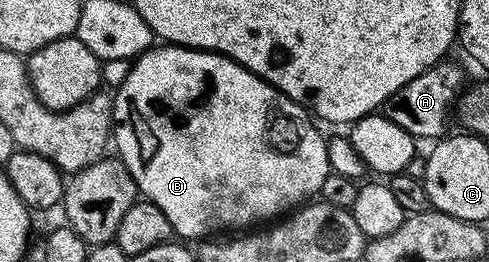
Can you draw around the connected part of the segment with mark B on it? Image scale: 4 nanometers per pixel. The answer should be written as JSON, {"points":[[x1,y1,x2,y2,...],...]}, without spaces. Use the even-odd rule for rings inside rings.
{"points":[[181,46,152,47,147,47,129,65,131,68,127,70,126,77,123,78,122,85,118,88,118,93,116,91,113,93,114,123,112,125,112,144,113,147,118,147,119,153,117,152,117,155,120,157,122,165,128,170,128,174,132,174,139,193,145,199,151,200,156,206,160,206,160,210,164,210,164,218,168,218,168,222,179,237,187,236,187,238,182,238,187,241,194,239,194,241,197,241,199,238,221,233,218,232,221,228,242,228,238,230,246,230,249,229,246,228,249,224,254,224,257,220,266,220,262,222,273,221,275,218,305,205,311,198,319,195,324,178,328,178,332,173,328,150,326,149,328,140,325,135,322,137,318,133,317,126,319,127,319,125,315,123,307,109,300,104,291,103,289,105,290,117,287,118,286,124,282,124,277,128,278,108,274,103,280,100,279,93,269,82,260,79,254,72,249,72,243,64,238,64,235,60,229,60,227,56,221,56,219,52,203,52,196,48,184,48]]}

